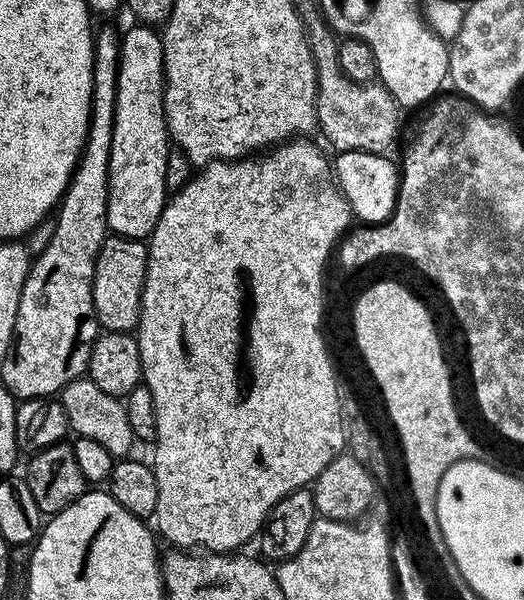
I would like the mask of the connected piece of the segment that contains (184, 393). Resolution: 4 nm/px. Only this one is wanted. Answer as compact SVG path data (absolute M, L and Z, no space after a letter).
M293 139L285 141L283 145L277 145L265 152L263 155L253 155L247 159L238 161L212 161L209 165L203 166L191 179L182 187L182 191L171 194L170 200L165 204L162 215L154 227L151 237L147 238L148 246L148 266L146 267L146 283L142 293L142 311L140 312L140 324L138 332L135 334L136 342L142 355L142 378L143 384L148 386L150 395L154 395L154 415L158 415L158 435L154 442L156 454L150 457L150 464L154 475L158 479L158 507L154 514L155 528L160 528L159 536L169 541L169 546L180 551L203 551L208 555L232 555L240 549L248 540L255 538L264 527L264 520L268 518L268 512L286 495L290 495L295 489L302 489L311 486L316 480L316 476L321 473L334 458L339 457L346 449L346 416L341 409L338 384L338 369L334 364L334 357L328 354L328 345L324 342L325 334L317 328L317 317L321 316L320 301L320 274L326 270L328 256L332 257L338 242L349 232L354 218L352 209L348 206L348 201L344 193L336 183L333 162L327 157L312 139Z

